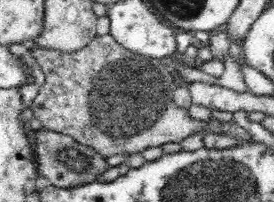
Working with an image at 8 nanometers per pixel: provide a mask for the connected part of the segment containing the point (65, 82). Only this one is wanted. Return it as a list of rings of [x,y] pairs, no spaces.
[[[112,35],[96,36],[86,46],[83,46],[80,50],[62,53],[54,49],[32,49],[30,50],[32,58],[36,59],[42,72],[45,75],[45,82],[39,88],[38,94],[31,104],[31,110],[33,116],[40,120],[41,125],[46,130],[58,132],[60,134],[66,134],[74,138],[76,142],[83,144],[84,146],[91,146],[98,151],[104,159],[108,159],[112,156],[118,156],[118,154],[138,154],[138,152],[144,152],[148,146],[161,147],[162,144],[168,144],[168,142],[178,142],[188,138],[191,134],[198,133],[200,130],[208,130],[208,133],[218,132],[229,132],[232,135],[238,136],[238,143],[245,143],[246,141],[254,141],[252,135],[244,130],[241,126],[238,126],[233,120],[225,125],[219,124],[218,122],[212,122],[208,125],[207,120],[196,121],[188,116],[186,110],[181,106],[176,106],[174,99],[172,98],[172,90],[174,88],[174,78],[171,75],[171,66],[162,64],[160,59],[150,58],[144,55],[134,54],[129,50],[126,50],[122,45],[118,44],[118,41]]]

